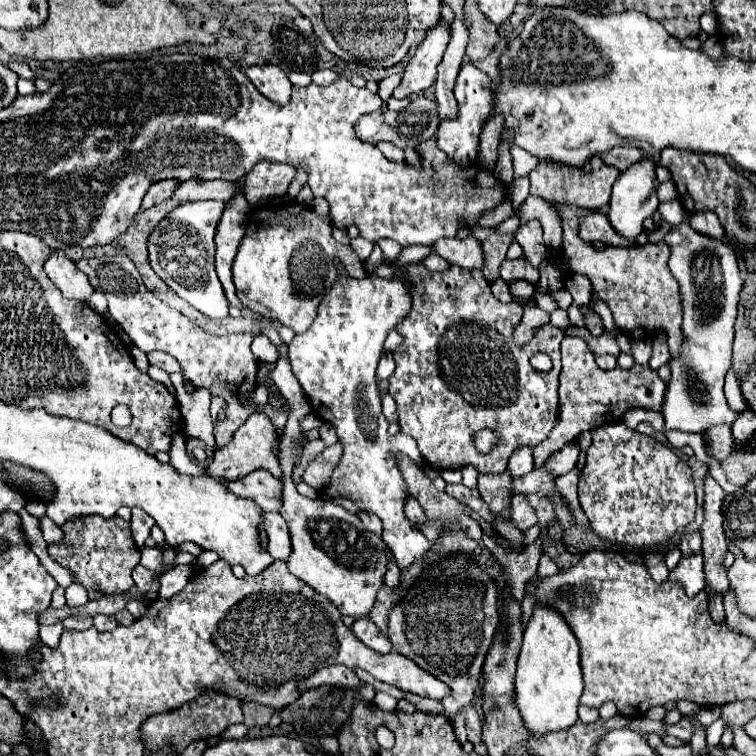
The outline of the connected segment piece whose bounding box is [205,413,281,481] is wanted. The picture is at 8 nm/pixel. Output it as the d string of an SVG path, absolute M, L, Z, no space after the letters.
M253 413L247 419L247 423L239 427L239 431L229 441L229 445L215 451L215 457L207 465L205 475L215 477L215 479L223 479L223 481L235 481L255 469L269 469L277 479L281 479L281 465L277 461L277 453L273 451L275 439L277 439L277 429L273 427L273 423L263 413Z

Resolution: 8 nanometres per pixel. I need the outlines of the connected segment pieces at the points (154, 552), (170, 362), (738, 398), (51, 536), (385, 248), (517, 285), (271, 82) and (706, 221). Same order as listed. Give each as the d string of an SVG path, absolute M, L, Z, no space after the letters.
M141 547L141 565L153 571L161 569L161 555L163 551L159 547Z
M153 351L153 353L147 353L147 361L149 361L149 365L157 365L157 367L163 369L163 371L181 373L179 363L177 363L171 355L165 355L165 353L157 353L157 351Z
M733 367L727 371L727 377L725 377L725 397L729 401L729 407L735 411L735 413L741 413L747 409L747 401L743 399L743 393L739 389L739 383L737 383L737 375L733 371Z
M41 517L41 519L39 519L39 529L41 529L41 533L43 533L43 539L45 539L49 545L63 539L63 531L61 531L51 519L47 519L47 517Z
M383 239L383 241L379 241L377 245L381 247L381 251L383 251L383 257L385 257L385 263L387 263L387 265L391 265L391 263L395 261L395 257L401 253L401 245L399 245L399 243L395 243L395 241Z
M519 279L519 281L511 281L509 287L511 287L511 293L513 293L513 295L523 297L523 299L533 297L533 293L535 293L535 285L529 283L529 281L521 281L521 279Z
M255 65L247 67L245 75L249 81L257 87L261 95L265 95L269 101L277 105L287 105L291 97L291 81L287 79L287 73L281 71L275 65Z
M705 211L705 213L693 213L689 219L689 225L701 233L701 235L709 235L711 239L723 239L725 231L717 219L717 215L713 211Z

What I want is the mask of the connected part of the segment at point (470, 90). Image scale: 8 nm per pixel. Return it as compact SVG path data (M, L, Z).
M465 61L461 65L457 83L455 83L455 97L459 103L459 117L453 121L443 121L437 129L437 147L449 155L455 163L461 163L463 167L469 167L469 163L477 161L477 147L479 147L479 135L481 135L481 121L491 113L493 103L493 89L491 79L477 69L473 63Z

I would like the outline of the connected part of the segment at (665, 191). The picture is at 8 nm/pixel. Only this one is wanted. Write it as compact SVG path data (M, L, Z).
M667 181L667 183L659 183L659 187L657 187L657 197L659 197L661 203L663 203L663 201L671 201L671 199L675 199L675 197L677 197L675 185L673 185L671 181Z

